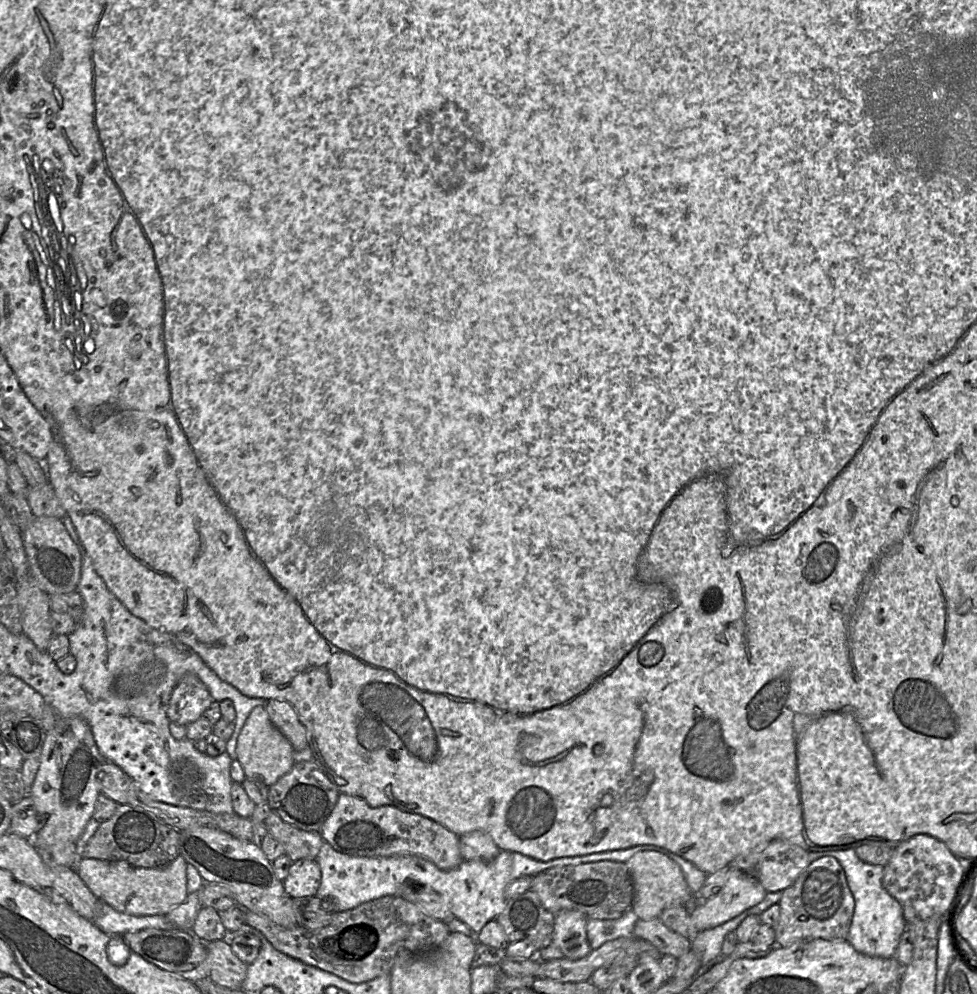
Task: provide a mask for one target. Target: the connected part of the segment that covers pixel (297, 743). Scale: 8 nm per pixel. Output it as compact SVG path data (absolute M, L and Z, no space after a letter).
M266 700L265 708L272 724L286 737L295 751L308 747L306 728L294 707L285 700Z

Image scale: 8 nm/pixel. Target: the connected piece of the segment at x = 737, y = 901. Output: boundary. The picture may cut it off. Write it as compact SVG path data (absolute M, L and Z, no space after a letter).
M729 868L720 891L707 900L699 901L698 906L691 913L690 918L695 933L714 928L738 916L745 910L760 903L766 892L761 883L754 877L737 868Z

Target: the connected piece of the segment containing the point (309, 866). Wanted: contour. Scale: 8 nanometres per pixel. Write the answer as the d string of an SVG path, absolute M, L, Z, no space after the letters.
M302 859L292 863L283 885L293 899L314 897L321 885L321 878L321 870L317 862Z

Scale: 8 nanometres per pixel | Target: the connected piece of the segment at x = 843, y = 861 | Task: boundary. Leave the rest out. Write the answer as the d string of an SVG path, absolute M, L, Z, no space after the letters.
M855 849L808 851L809 862L824 856L835 858L842 866L855 901L854 914L846 940L856 951L873 957L894 957L902 933L907 929L901 904L883 887L884 866L862 861Z

